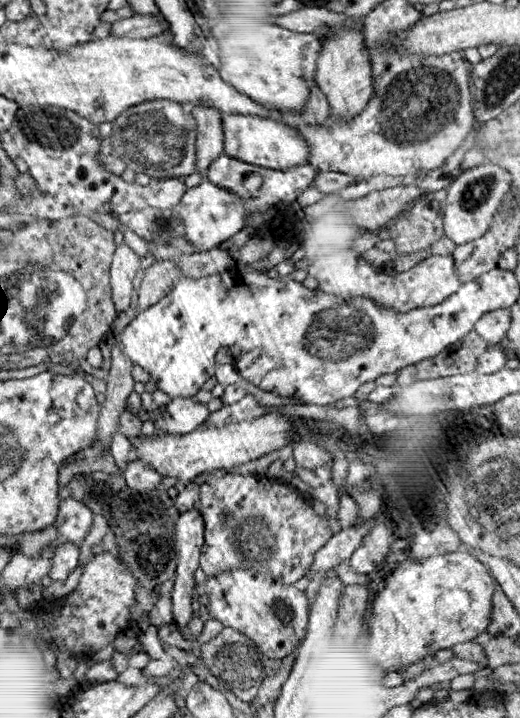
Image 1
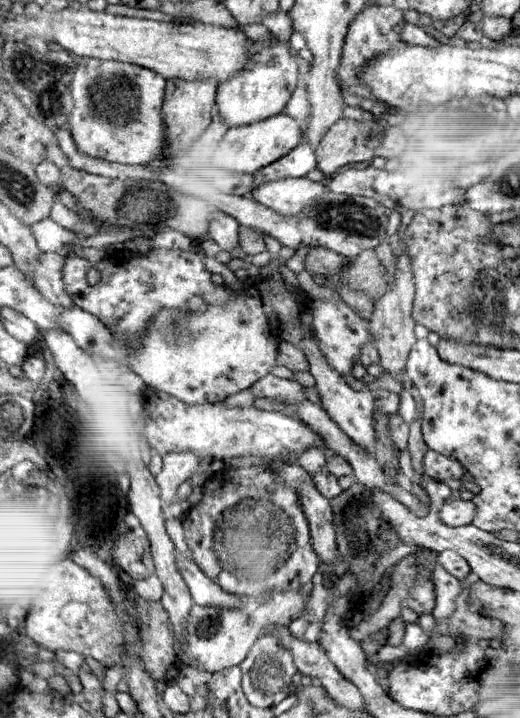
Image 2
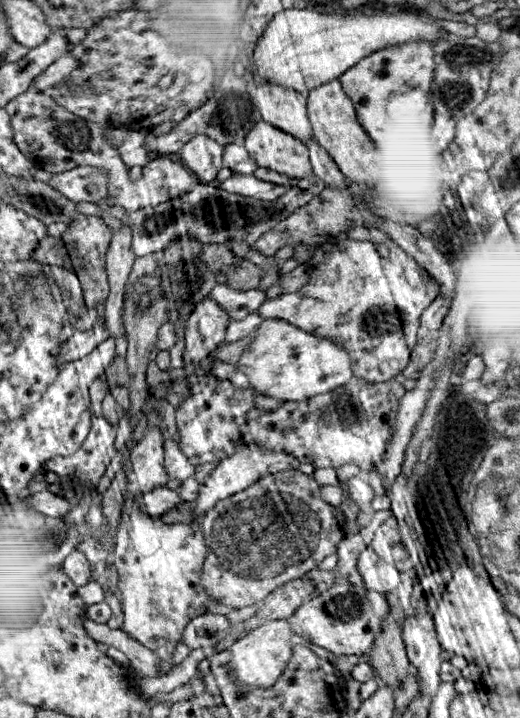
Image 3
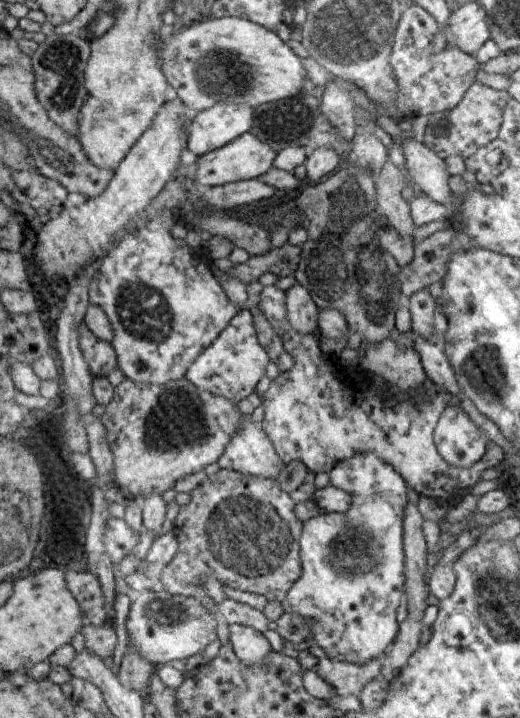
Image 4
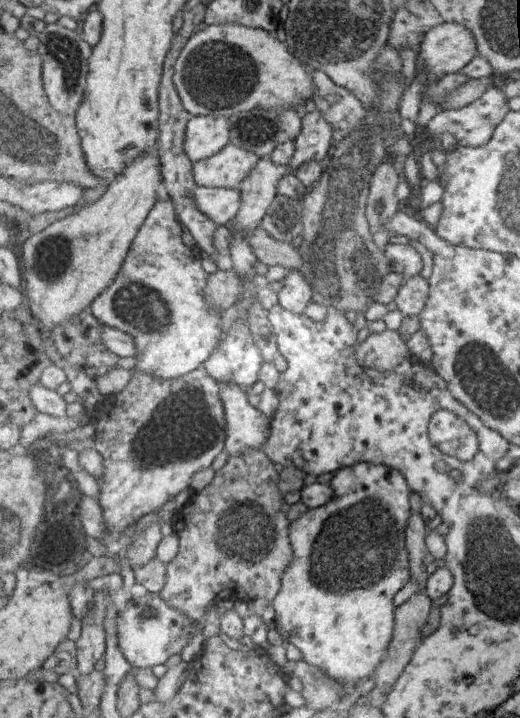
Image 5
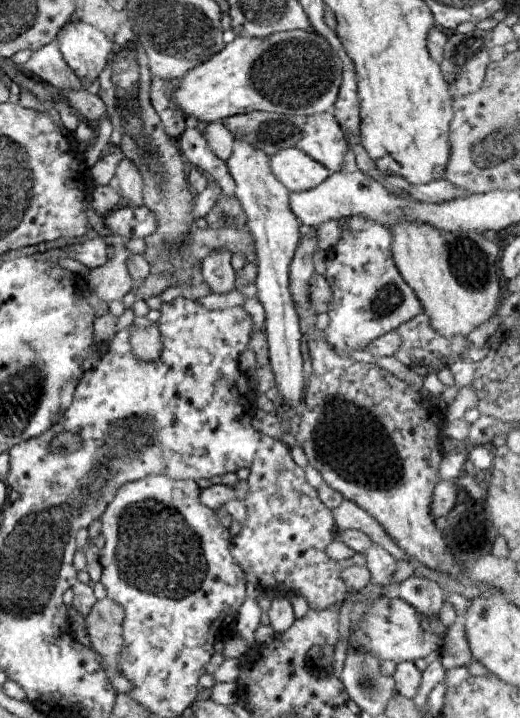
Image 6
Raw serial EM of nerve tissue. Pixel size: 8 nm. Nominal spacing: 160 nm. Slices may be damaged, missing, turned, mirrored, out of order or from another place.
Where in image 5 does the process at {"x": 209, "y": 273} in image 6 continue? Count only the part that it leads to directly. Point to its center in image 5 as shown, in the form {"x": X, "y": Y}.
{"x": 295, "y": 295}

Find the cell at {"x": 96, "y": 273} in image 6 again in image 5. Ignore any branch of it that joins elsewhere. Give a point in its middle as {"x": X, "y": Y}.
{"x": 413, "y": 293}

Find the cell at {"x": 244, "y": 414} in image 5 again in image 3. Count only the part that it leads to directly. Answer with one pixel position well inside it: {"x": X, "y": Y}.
{"x": 235, "y": 473}

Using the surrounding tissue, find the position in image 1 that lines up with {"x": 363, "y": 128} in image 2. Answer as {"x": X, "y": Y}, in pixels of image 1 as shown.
{"x": 155, "y": 130}

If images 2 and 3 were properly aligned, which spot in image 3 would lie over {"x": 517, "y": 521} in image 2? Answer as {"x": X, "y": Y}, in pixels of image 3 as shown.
{"x": 10, "y": 516}

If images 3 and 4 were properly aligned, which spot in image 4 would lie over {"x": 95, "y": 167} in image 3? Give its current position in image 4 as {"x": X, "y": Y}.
{"x": 428, "y": 161}

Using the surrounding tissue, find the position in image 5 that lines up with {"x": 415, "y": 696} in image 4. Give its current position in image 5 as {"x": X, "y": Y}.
{"x": 410, "y": 691}

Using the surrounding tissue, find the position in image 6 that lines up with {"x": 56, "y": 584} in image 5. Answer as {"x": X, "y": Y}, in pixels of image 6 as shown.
{"x": 465, "y": 581}

